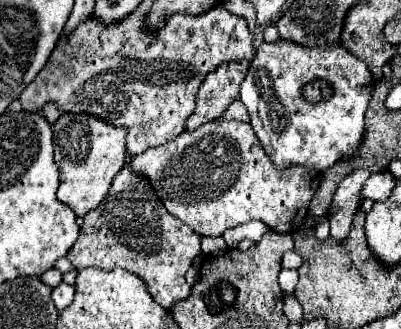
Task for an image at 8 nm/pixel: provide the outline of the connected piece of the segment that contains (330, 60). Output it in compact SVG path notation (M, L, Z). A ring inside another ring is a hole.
M278 39L274 43L264 41L256 49L240 85L240 101L246 105L250 125L278 169L304 165L314 171L324 171L360 147L372 87L374 77L368 67L344 47L304 47ZM314 79L328 83L332 97L318 103L302 99L302 87Z

